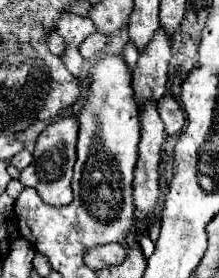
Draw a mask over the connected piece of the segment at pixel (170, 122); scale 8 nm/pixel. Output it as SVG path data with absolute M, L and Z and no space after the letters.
M167 92L167 94L159 100L157 108L159 108L161 120L165 122L165 132L167 132L169 136L179 134L181 128L183 128L183 124L185 124L185 112L183 112L181 104Z

